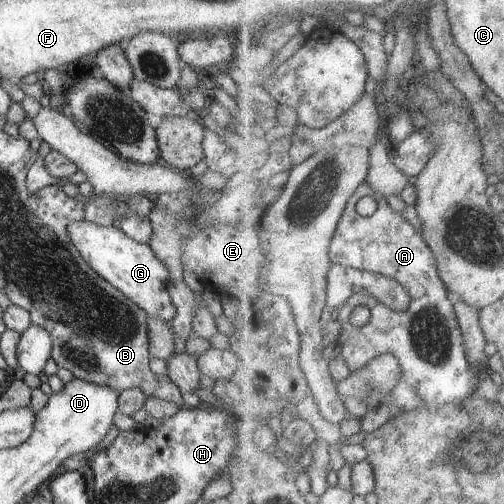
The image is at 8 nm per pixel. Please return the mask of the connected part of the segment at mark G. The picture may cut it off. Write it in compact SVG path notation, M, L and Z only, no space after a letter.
M86 219L70 222L67 233L70 242L82 255L86 264L126 298L137 304L146 314L150 317L158 317L167 323L175 318L177 308L167 289L168 269L158 260L148 244L132 240L118 226L105 227Z

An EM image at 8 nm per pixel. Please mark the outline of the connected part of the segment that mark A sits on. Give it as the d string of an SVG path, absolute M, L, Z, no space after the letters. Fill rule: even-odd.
M366 181L350 199L346 207L345 215L342 217L337 235L331 246L331 255L334 263L342 263L349 267L372 271L397 280L405 286L412 297L411 305L399 311L390 308L377 296L370 293L356 293L341 308L338 323L341 326L339 343L343 350L340 355L348 362L351 372L363 369L373 358L384 353L394 353L401 360L405 373L395 391L391 393L385 404L388 404L393 411L404 412L417 408L441 407L451 402L469 399L475 394L477 387L477 371L469 361L469 352L466 348L465 332L463 331L460 317L457 313L457 306L451 299L451 292L447 288L445 280L442 278L437 254L433 251L430 243L426 240L424 233L404 214L397 212L388 202L388 197L378 192ZM366 196L373 197L378 202L377 211L367 217L358 212L358 202ZM358 306L366 306L371 311L371 320L362 327L354 325L352 314Z

